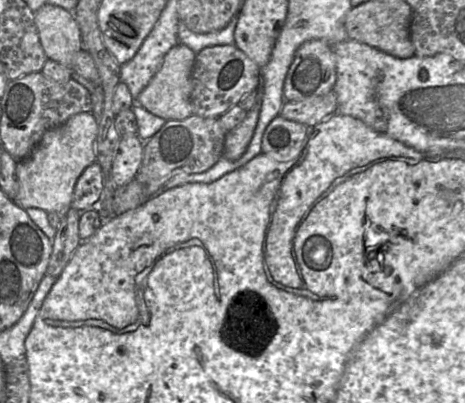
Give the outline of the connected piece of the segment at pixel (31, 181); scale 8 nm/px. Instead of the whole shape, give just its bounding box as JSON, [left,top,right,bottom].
[16,112,97,213]

